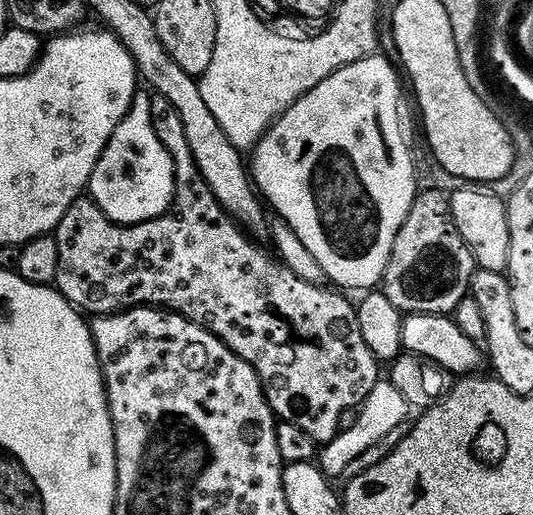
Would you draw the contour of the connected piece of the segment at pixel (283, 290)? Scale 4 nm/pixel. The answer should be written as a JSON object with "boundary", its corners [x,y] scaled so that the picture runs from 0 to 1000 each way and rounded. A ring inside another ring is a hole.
{"boundary":[[[298,186],[285,190],[285,239],[289,241],[289,256],[296,256],[296,272],[304,272],[311,295],[319,295],[323,318],[330,326],[330,375],[323,381],[321,402],[296,417],[295,423],[283,423],[272,431],[253,431],[248,439],[231,439],[225,431],[205,427],[191,412],[191,404],[184,404],[184,396],[174,392],[171,384],[163,381],[141,384],[131,396],[131,404],[124,404],[116,427],[109,427],[101,449],[101,460],[109,474],[109,528],[101,550],[103,561],[111,563],[113,573],[133,586],[137,594],[173,614],[214,610],[220,602],[242,602],[246,594],[298,594],[310,602],[323,602],[328,610],[349,614],[356,623],[370,625],[373,633],[388,633],[439,685],[454,691],[454,699],[462,699],[478,715],[488,732],[499,777],[520,814],[555,825],[568,839],[578,841],[593,862],[615,858],[640,835],[642,817],[638,819],[638,810],[644,808],[645,796],[657,794],[655,798],[659,798],[662,792],[674,790],[683,771],[694,761],[694,753],[702,753],[702,746],[709,738],[709,726],[705,726],[709,697],[698,689],[694,676],[687,676],[687,660],[679,660],[679,645],[672,639],[666,592],[659,584],[653,588],[638,573],[644,569],[636,561],[617,559],[608,551],[576,548],[561,540],[552,528],[544,528],[544,520],[533,515],[523,499],[512,497],[508,491],[503,495],[499,487],[486,485],[471,470],[475,464],[430,423],[422,408],[409,396],[409,388],[394,373],[390,359],[379,350],[364,303],[356,295],[356,280],[349,280],[349,256],[341,249],[341,231],[334,227],[334,217],[326,217],[326,202],[319,202],[319,194]]]}

